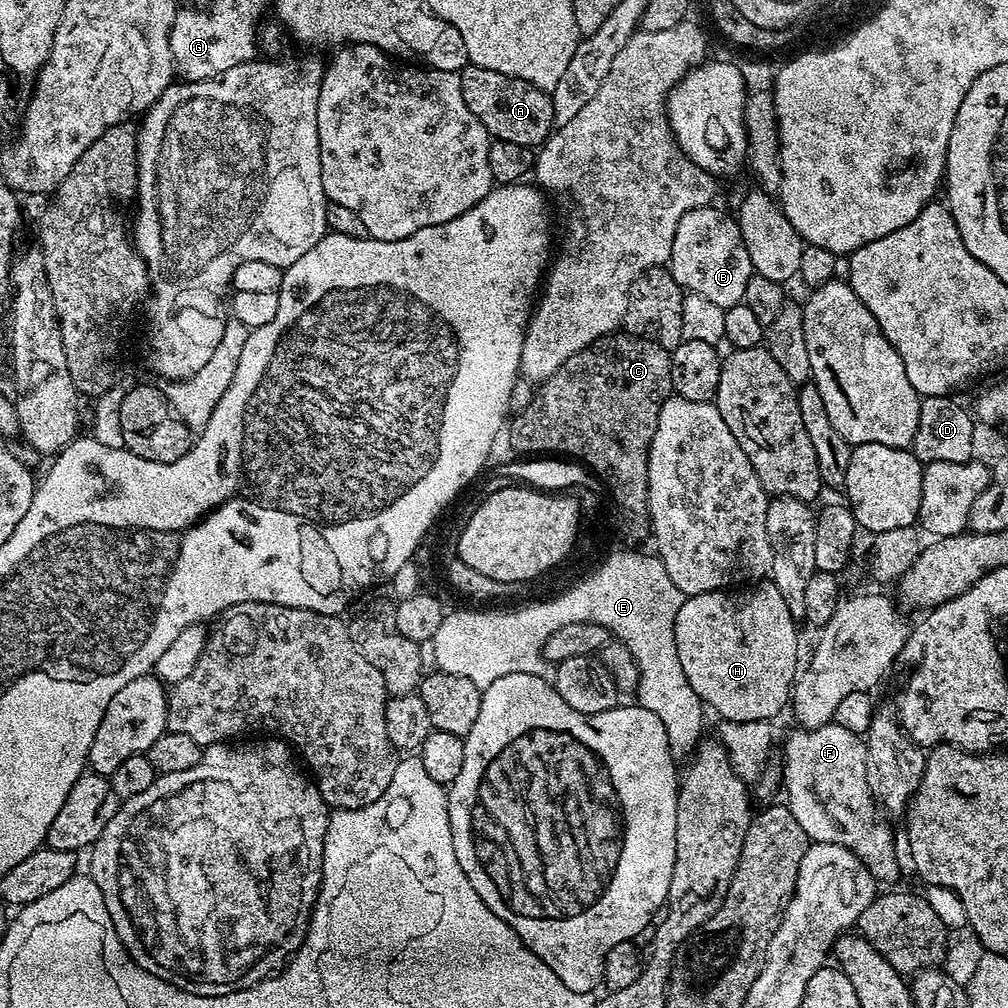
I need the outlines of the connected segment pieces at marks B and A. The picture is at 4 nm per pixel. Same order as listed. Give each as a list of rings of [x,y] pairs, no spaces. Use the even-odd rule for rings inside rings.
[[[716,206],[682,214],[682,222],[678,222],[678,230],[674,230],[670,271],[674,282],[685,292],[702,294],[702,298],[725,309],[743,301],[746,282],[754,274],[739,223],[719,212]]]
[[[469,64],[458,75],[462,82],[462,98],[466,98],[470,114],[486,126],[489,137],[535,149],[552,135],[555,112],[552,97],[545,89],[516,80],[510,74],[498,74],[498,70],[479,68],[477,64]]]

